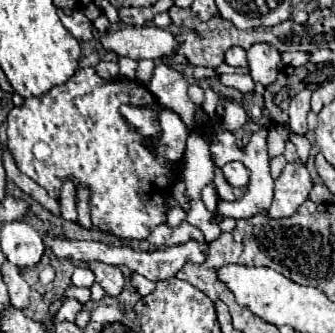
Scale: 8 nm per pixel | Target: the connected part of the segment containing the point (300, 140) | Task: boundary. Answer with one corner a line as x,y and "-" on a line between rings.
289,133
289,141
291,141
291,143
297,147
299,159
305,163
305,161
307,161
307,155
309,155
309,149
311,149
309,139
307,139
305,135
291,135
291,133

